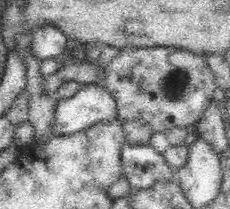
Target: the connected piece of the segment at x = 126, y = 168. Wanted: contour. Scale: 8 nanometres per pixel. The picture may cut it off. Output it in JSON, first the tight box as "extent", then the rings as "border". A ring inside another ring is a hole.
{"extent":[120,142,173,189],"border":[[[123,142],[120,151],[122,177],[132,188],[148,189],[154,183],[172,179],[173,171],[166,164],[162,154],[148,145],[133,145]]]}

